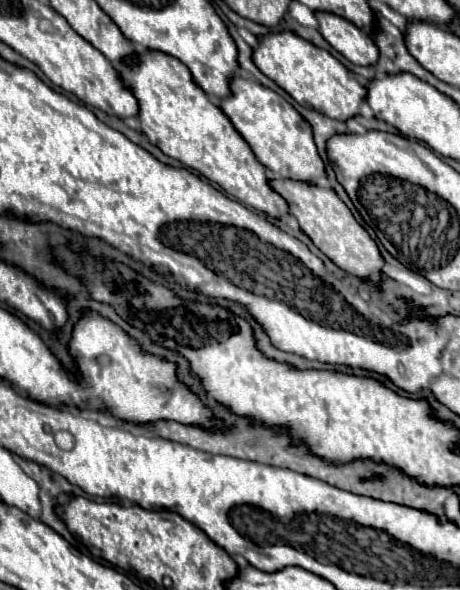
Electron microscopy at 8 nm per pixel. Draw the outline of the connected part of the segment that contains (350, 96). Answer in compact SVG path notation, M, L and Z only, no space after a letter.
M291 31L261 35L257 47L253 49L253 63L263 75L275 81L283 91L287 91L299 105L307 109L315 109L339 121L347 121L359 113L365 87L351 79L347 69L333 55Z

